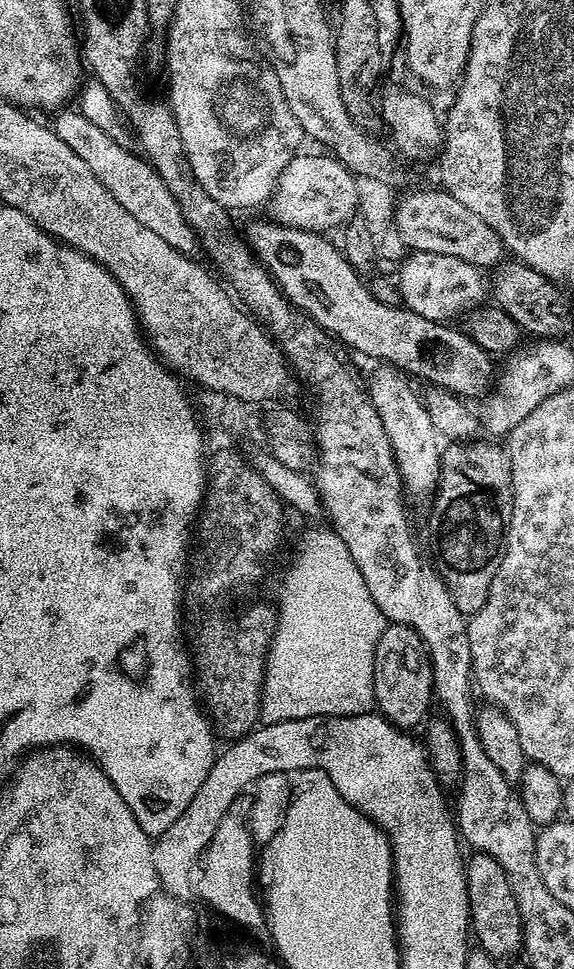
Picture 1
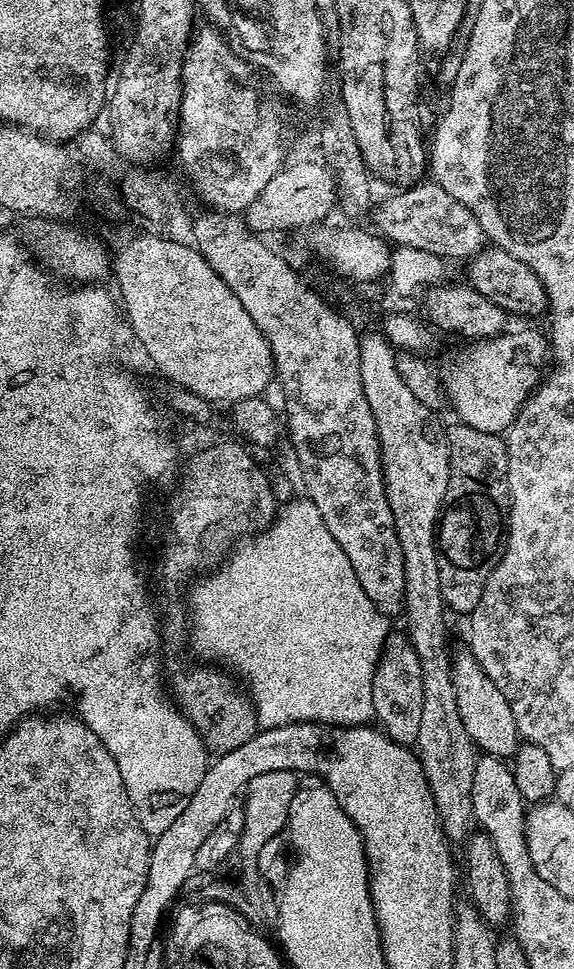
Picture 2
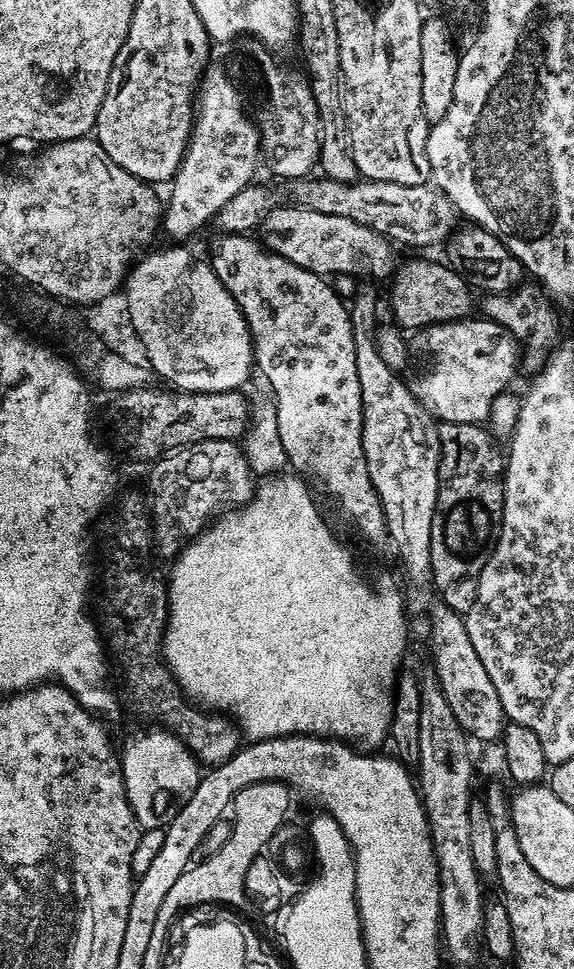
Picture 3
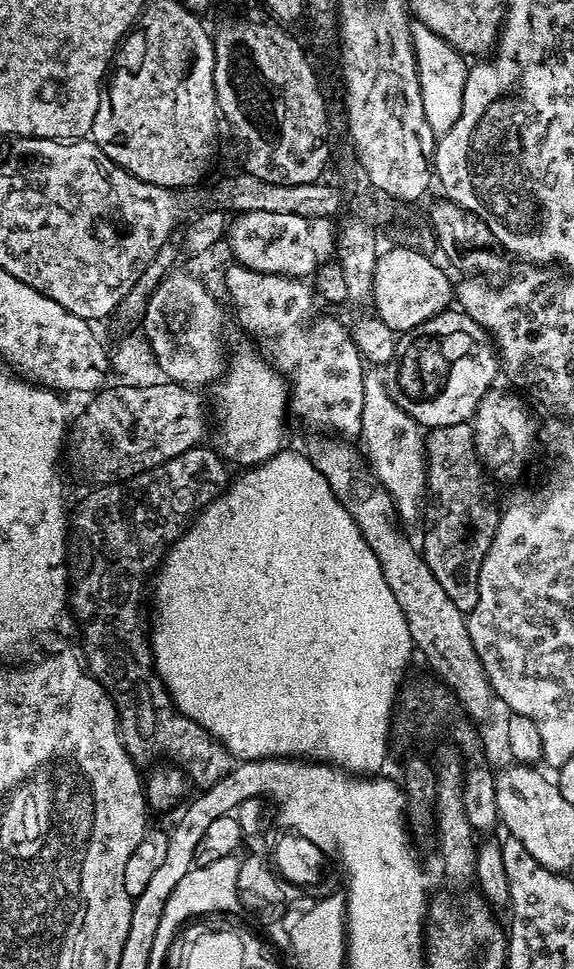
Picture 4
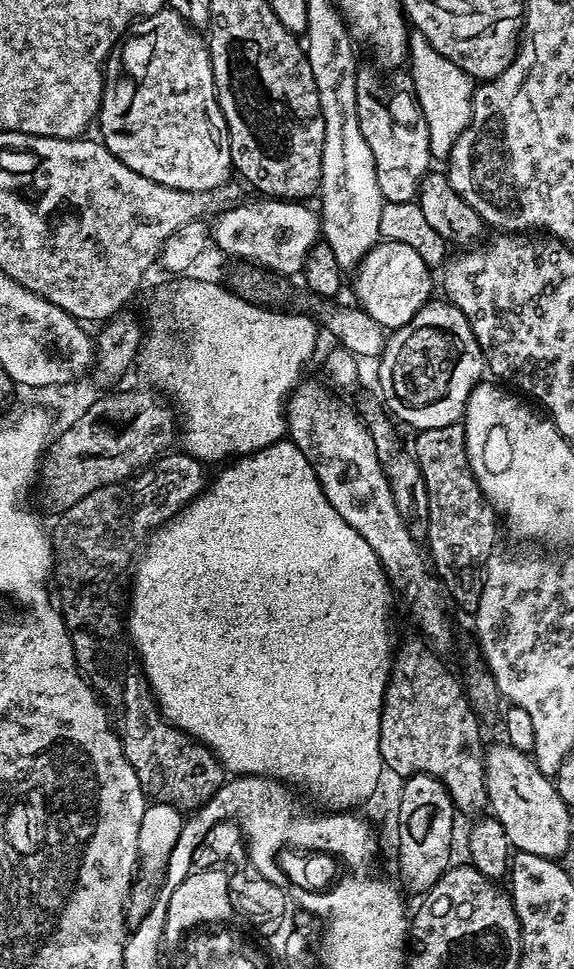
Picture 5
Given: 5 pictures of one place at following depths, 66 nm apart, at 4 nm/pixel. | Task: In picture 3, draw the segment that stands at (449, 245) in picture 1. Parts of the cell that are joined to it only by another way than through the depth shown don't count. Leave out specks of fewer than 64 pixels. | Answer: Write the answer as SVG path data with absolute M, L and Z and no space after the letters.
M327 178L312 179L291 181L292 196L296 199L293 201L299 207L318 210L318 214L349 216L355 224L373 228L380 236L397 245L409 244L412 248L432 248L440 243L443 245L458 227L456 207L435 186L398 186L394 182L365 179L343 184Z

